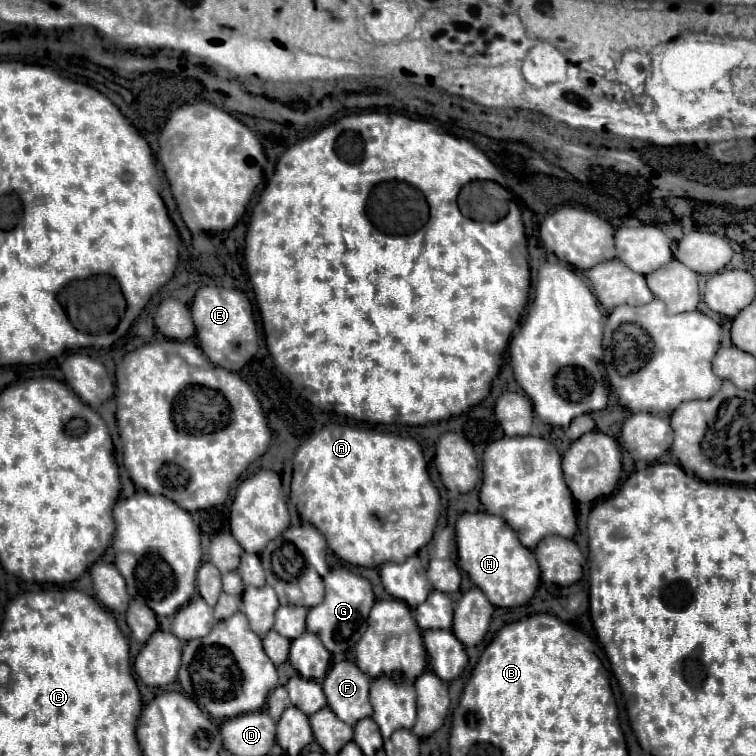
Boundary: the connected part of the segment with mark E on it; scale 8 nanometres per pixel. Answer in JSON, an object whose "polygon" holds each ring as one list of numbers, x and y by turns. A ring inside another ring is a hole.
{"polygon":[[200,287,190,305,190,313,196,325,200,347,212,363,228,371,240,371,252,359,252,355,256,353,254,345,258,335,252,305,242,291,224,287]]}

